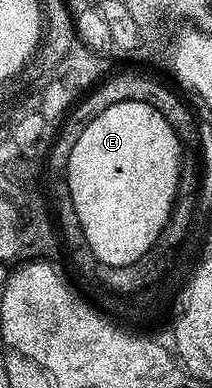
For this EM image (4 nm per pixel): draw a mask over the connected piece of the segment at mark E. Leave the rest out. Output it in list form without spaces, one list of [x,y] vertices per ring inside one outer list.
[[[118,102],[98,114],[78,134],[78,142],[67,149],[68,188],[66,194],[74,202],[88,251],[96,256],[97,265],[130,266],[157,247],[160,232],[166,227],[176,198],[182,167],[177,129],[163,112],[146,102]]]

